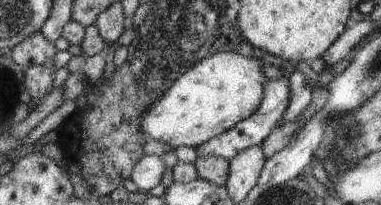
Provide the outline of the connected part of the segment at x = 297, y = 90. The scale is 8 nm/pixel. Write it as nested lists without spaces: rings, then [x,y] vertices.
[[[295,67],[289,70],[287,76],[289,103],[281,119],[277,122],[278,127],[296,120],[298,115],[301,115],[311,103],[312,90],[307,84],[308,79],[304,78],[304,75],[298,72]]]

